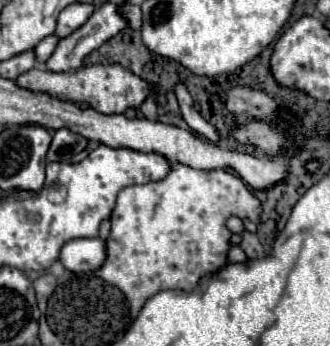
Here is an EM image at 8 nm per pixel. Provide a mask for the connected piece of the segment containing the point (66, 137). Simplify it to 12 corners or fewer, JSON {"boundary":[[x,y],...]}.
{"boundary":[[55,130],[45,160],[69,162],[87,138]]}

